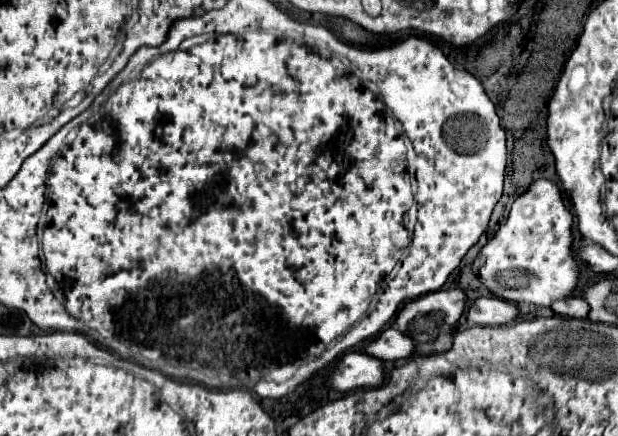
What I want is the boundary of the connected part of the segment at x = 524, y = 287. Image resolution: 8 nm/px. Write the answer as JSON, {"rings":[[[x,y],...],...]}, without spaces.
{"rings":[[[552,180],[532,182],[530,188],[514,200],[506,224],[500,226],[498,234],[480,250],[480,254],[474,262],[474,272],[480,276],[480,280],[492,294],[496,294],[498,298],[510,300],[510,302],[552,306],[552,302],[566,300],[576,292],[580,268],[578,268],[578,262],[576,262],[574,250],[572,250],[572,242],[574,242],[572,214],[562,202],[564,200],[562,200],[560,188]]]}

